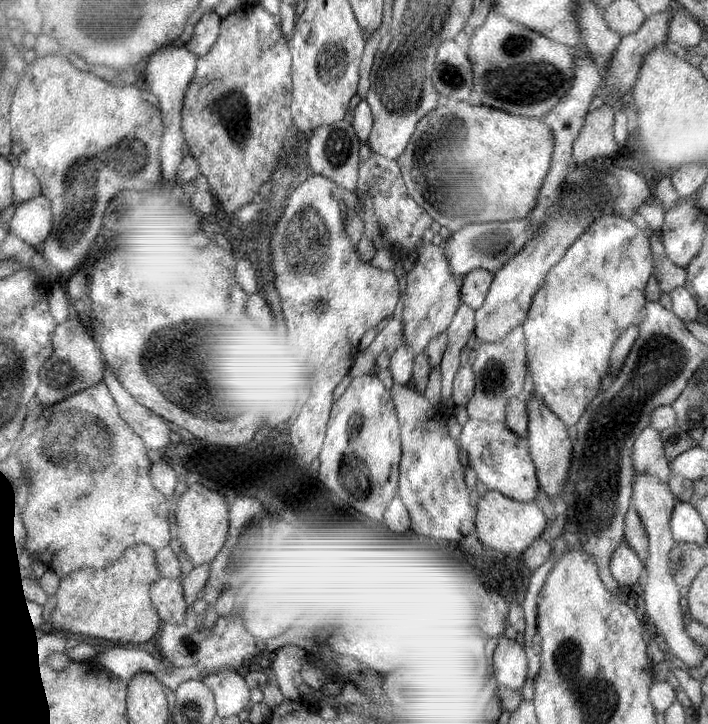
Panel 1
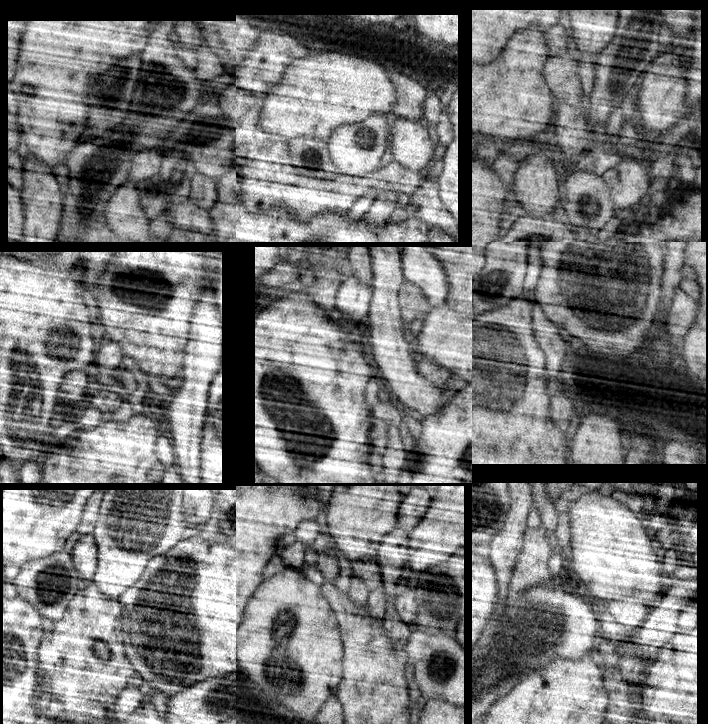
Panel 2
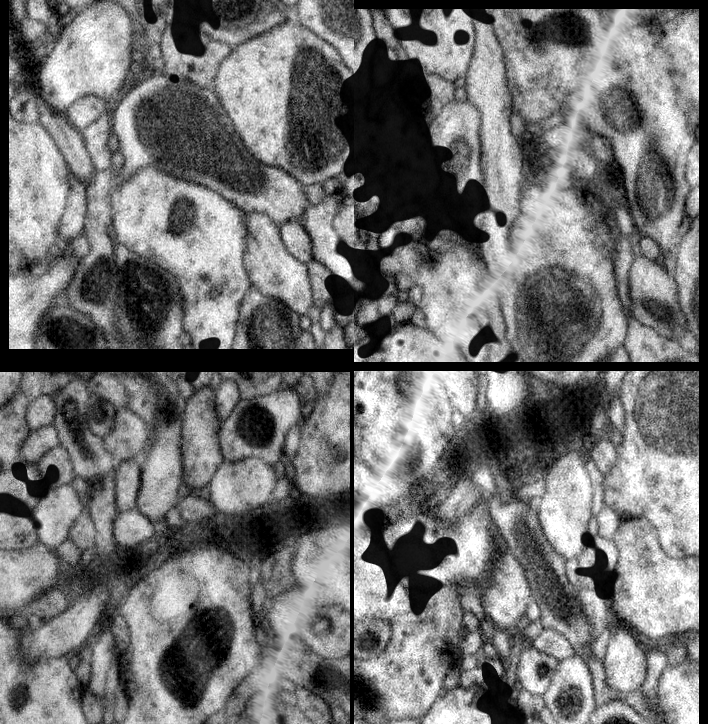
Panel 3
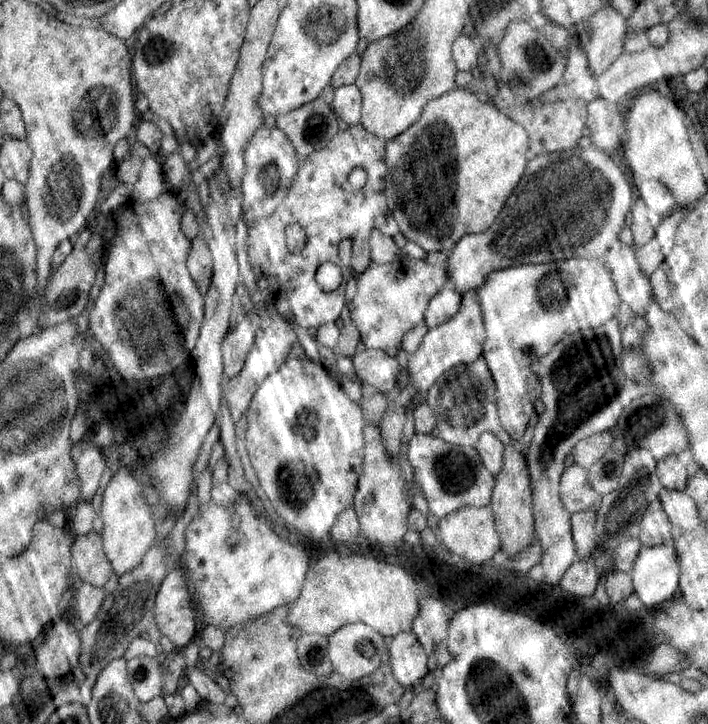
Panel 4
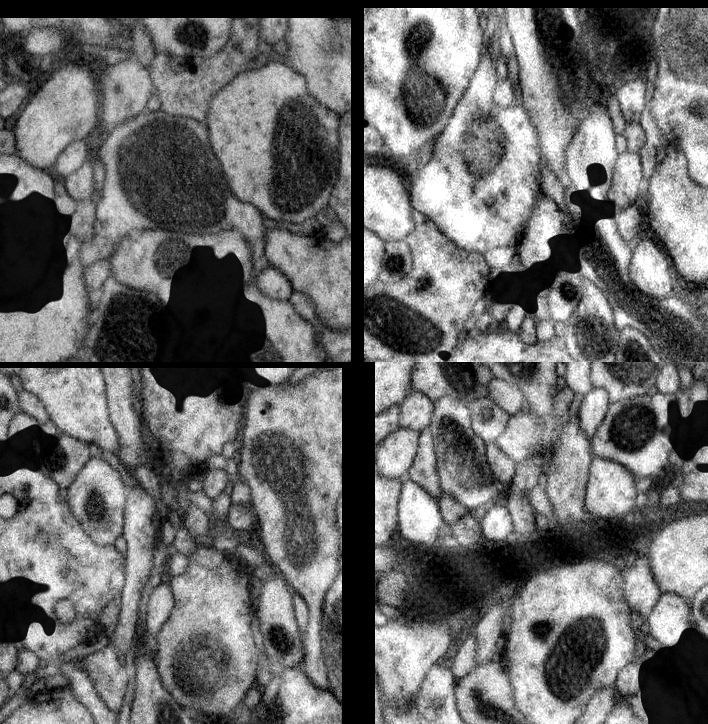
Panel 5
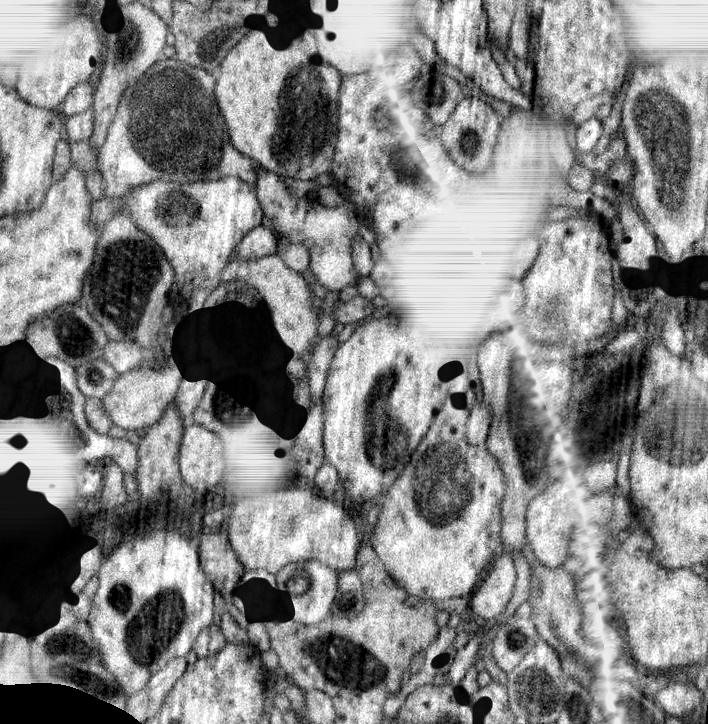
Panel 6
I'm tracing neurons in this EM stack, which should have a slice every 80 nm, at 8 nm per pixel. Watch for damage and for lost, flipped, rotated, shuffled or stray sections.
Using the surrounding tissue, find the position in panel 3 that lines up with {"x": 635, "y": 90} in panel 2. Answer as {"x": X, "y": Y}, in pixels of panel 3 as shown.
{"x": 523, "y": 580}

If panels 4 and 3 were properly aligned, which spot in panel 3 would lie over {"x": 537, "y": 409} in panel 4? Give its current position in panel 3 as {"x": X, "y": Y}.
{"x": 193, "y": 336}

